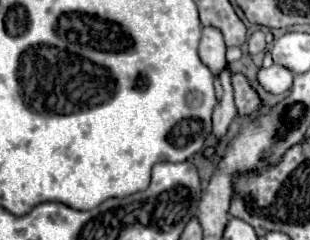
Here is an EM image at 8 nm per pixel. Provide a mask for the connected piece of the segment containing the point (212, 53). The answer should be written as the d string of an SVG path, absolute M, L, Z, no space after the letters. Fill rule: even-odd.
M204 27L198 55L200 55L202 63L210 69L212 75L220 75L222 71L226 71L224 53L226 53L226 45L222 41L220 31L216 31L214 27Z

